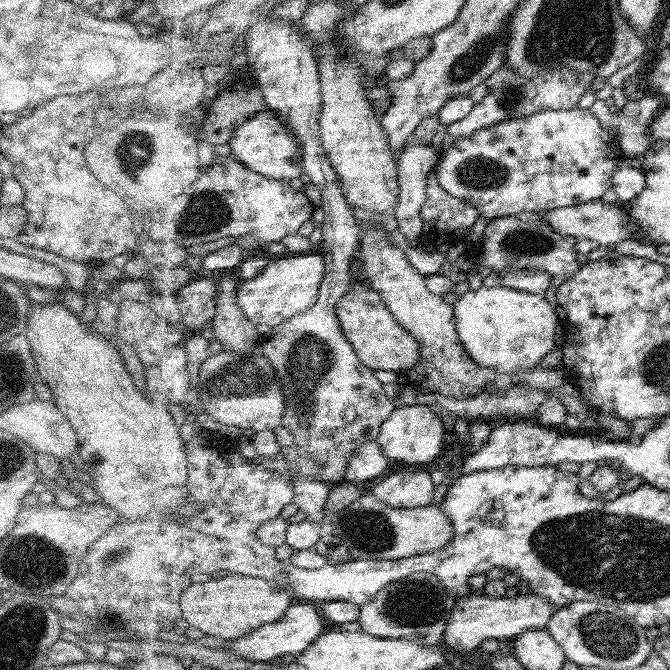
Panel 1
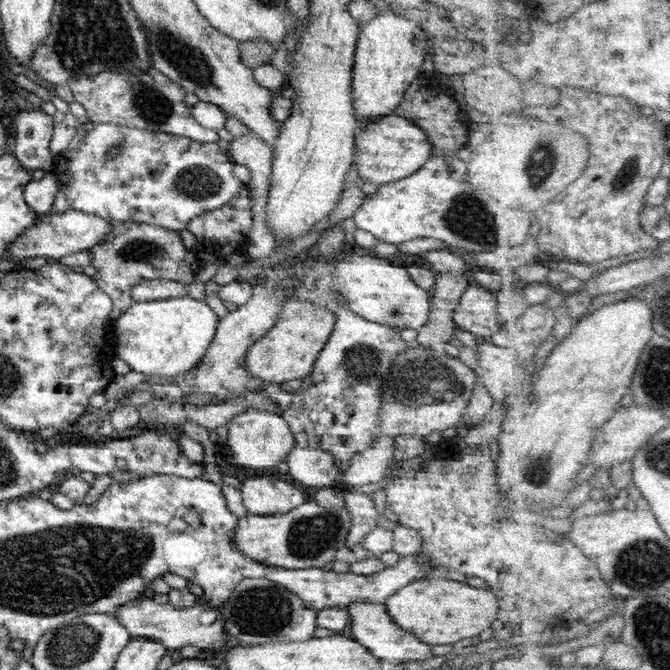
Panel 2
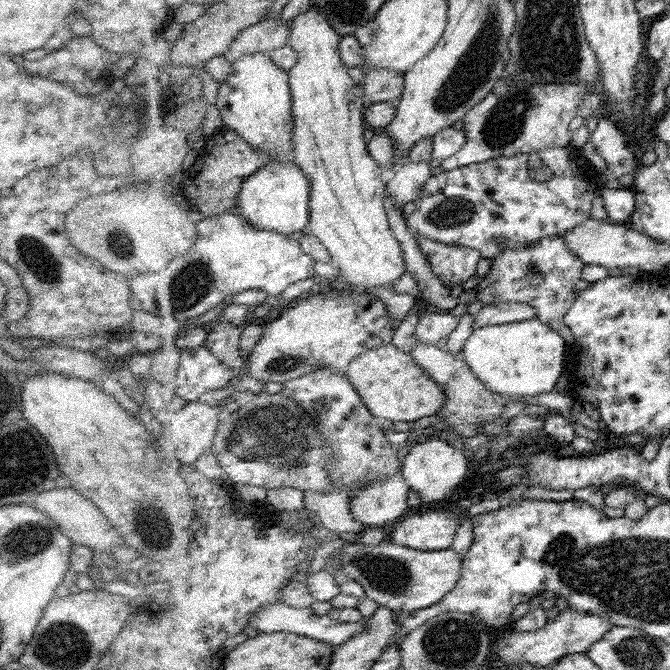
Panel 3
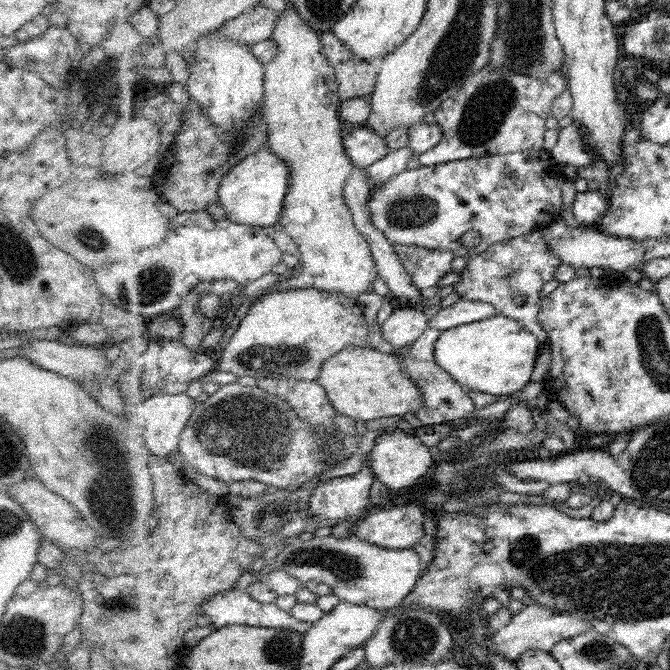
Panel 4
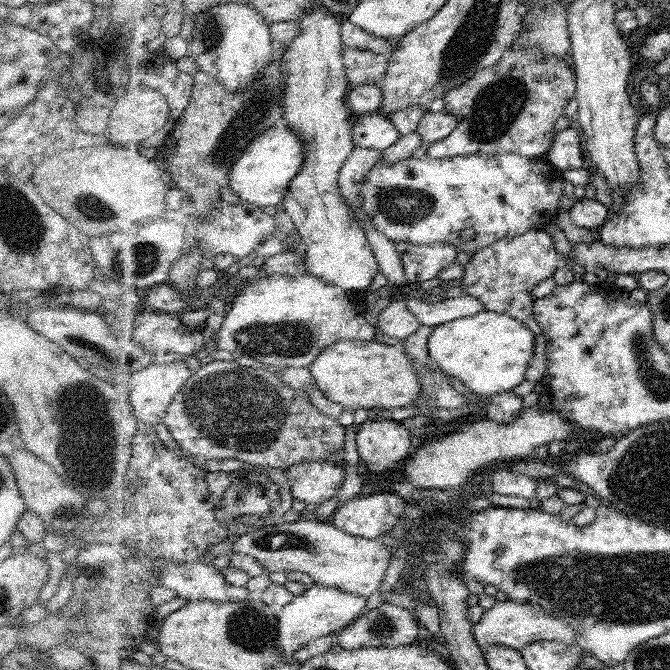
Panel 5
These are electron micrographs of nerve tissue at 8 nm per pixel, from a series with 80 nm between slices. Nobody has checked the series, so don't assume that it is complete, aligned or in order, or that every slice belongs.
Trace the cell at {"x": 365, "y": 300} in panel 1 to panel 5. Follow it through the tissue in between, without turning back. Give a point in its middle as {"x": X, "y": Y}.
{"x": 363, "y": 373}

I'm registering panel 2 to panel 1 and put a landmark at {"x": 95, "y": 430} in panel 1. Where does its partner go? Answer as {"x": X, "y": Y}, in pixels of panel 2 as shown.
{"x": 580, "y": 433}

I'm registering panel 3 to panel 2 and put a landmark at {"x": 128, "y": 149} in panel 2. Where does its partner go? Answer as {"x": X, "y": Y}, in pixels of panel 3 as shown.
{"x": 526, "y": 170}

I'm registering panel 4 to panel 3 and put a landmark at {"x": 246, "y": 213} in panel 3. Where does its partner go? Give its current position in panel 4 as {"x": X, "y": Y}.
{"x": 216, "y": 207}

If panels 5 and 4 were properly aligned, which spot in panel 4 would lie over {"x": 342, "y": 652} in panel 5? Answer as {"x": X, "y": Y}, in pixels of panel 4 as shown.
{"x": 376, "y": 664}

